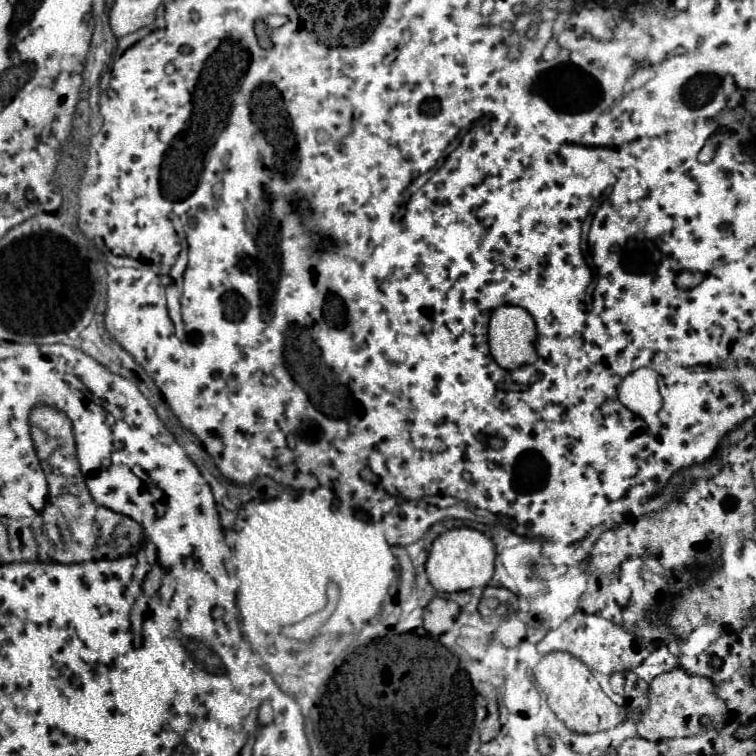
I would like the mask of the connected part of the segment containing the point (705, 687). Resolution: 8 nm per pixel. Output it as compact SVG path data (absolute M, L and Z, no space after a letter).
M683 668L659 674L649 688L649 706L645 712L635 714L639 724L639 736L647 740L667 740L667 738L685 738L701 734L701 716L709 716L713 724L719 724L725 716L725 702L715 694L713 680L705 676L691 676Z

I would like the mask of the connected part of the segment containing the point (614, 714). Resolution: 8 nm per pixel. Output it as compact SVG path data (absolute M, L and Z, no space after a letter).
M565 652L547 654L535 668L535 680L539 688L547 694L547 702L555 716L573 732L601 732L615 728L625 720L625 708L617 706L599 686L589 668Z

